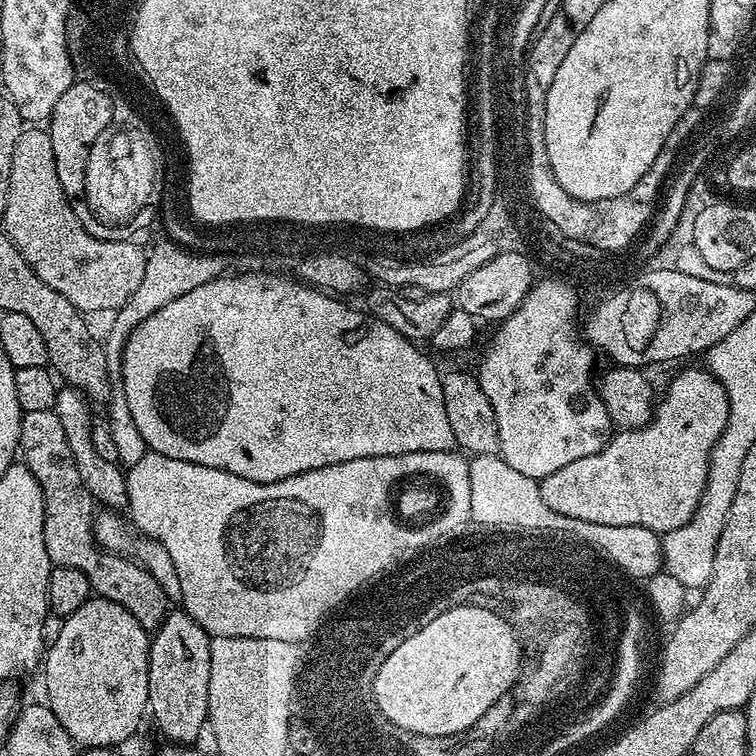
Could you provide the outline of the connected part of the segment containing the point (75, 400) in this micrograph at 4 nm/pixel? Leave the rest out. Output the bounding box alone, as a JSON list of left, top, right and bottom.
[54,386,128,510]

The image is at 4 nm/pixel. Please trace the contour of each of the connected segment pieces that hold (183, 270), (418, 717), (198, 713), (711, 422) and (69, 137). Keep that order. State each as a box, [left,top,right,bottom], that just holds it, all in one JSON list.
[[102,242,229,373],[376,606,518,732],[148,610,212,746],[539,368,728,534],[46,82,109,198]]

